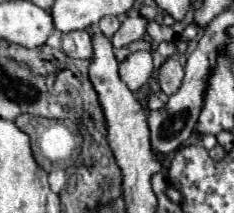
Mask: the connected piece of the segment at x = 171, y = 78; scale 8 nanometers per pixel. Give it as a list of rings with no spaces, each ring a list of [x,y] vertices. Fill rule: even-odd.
[[[168,58],[162,66],[160,66],[160,74],[158,74],[158,80],[160,80],[160,88],[164,94],[174,94],[180,84],[182,84],[182,78],[184,78],[184,66],[174,60],[174,58]]]

